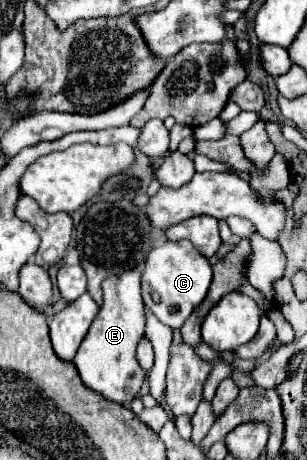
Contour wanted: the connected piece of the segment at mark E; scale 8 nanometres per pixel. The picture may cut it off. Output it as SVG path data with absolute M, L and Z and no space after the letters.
M125 271L103 283L103 305L89 327L73 363L83 383L115 403L131 403L141 391L147 375L137 361L137 345L145 337L145 303L141 299L141 271Z

